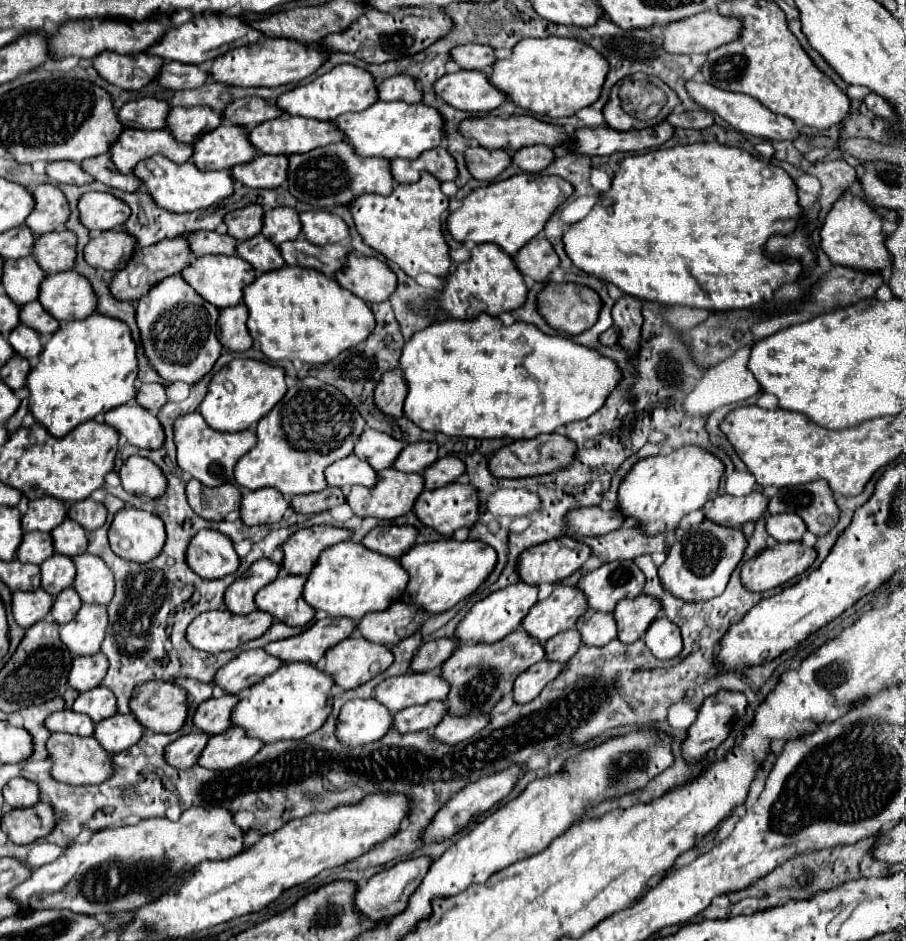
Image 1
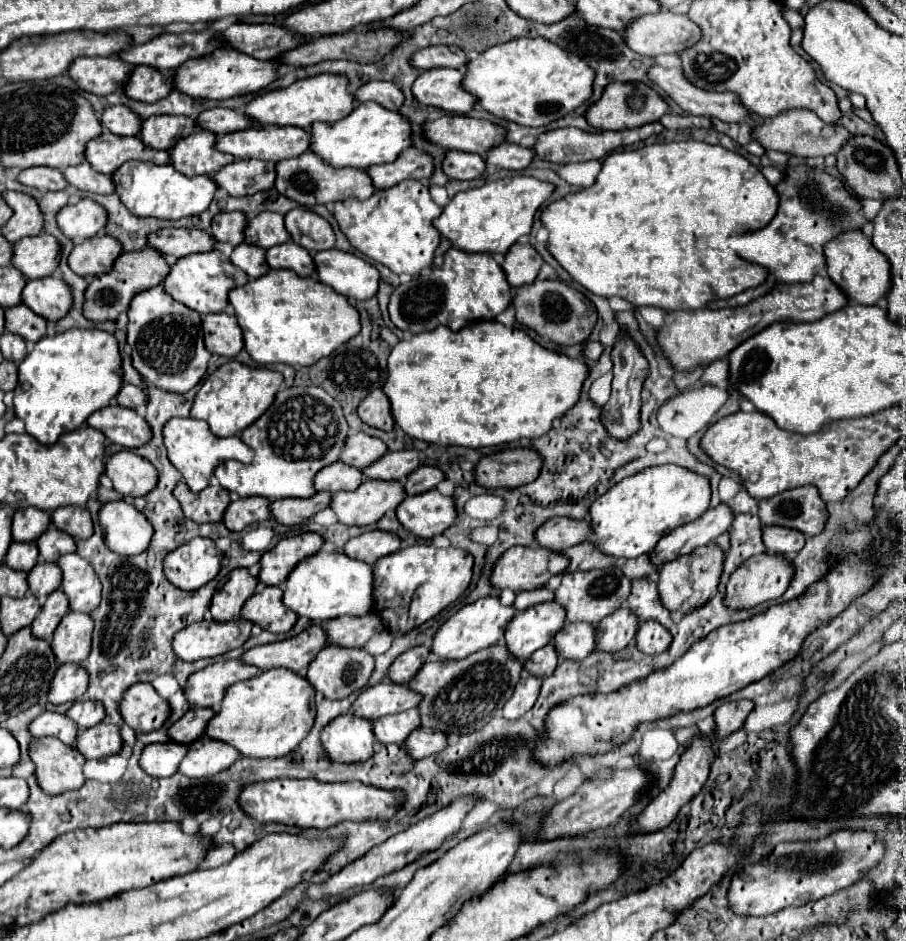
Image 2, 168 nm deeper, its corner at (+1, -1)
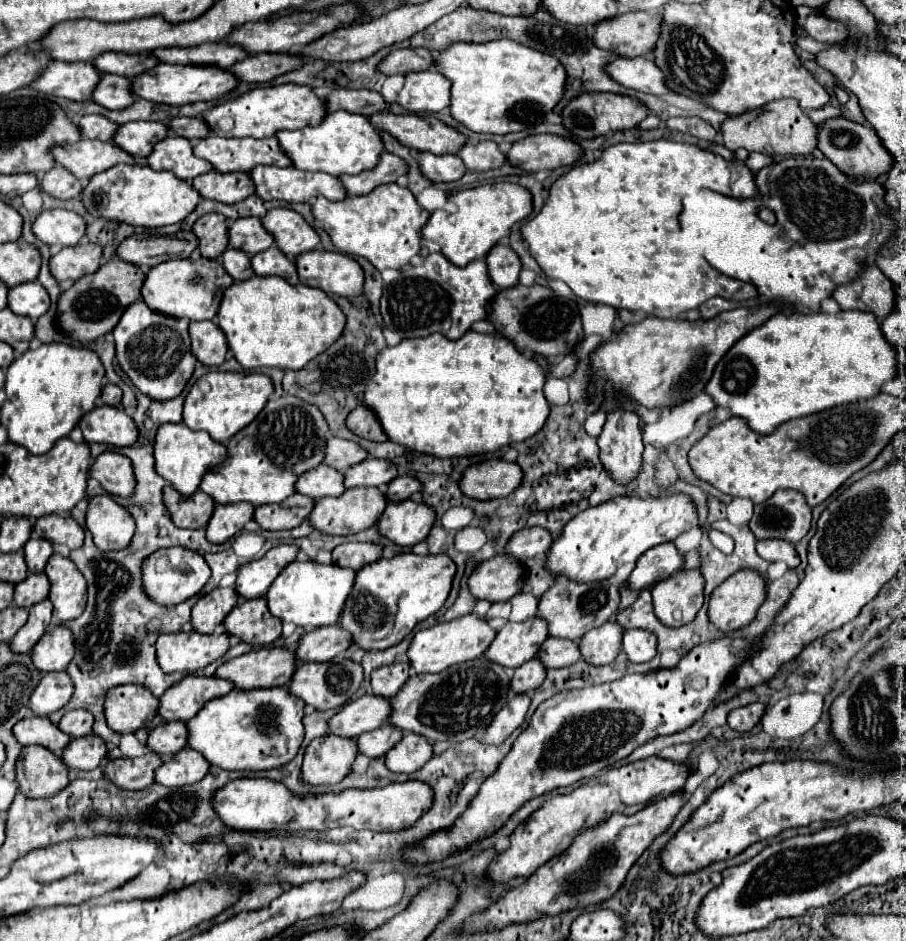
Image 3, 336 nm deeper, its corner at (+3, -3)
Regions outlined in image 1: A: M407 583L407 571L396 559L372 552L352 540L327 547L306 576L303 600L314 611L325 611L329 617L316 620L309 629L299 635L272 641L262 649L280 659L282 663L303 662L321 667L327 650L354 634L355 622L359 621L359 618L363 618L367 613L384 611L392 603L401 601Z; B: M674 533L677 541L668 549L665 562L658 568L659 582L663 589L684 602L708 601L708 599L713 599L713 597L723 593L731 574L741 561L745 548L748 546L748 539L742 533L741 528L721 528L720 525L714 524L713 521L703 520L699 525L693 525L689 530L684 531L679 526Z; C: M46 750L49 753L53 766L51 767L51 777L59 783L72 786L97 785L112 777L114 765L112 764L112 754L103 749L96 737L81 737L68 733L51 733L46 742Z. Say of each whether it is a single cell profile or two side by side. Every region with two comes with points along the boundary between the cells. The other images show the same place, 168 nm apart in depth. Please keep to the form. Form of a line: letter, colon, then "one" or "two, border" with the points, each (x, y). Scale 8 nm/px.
A: two, border (329, 617), (347, 616), (356, 621)
B: one
C: one

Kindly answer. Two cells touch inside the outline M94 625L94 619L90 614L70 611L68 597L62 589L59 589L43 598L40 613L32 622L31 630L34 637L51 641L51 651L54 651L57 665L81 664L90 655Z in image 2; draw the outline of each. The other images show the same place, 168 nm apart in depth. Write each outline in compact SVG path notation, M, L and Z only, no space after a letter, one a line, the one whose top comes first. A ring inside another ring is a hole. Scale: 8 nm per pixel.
M62 589L55 590L55 592L43 598L40 613L31 624L33 636L51 641L58 623L68 612L71 612L70 602Z
M71 611L58 623L51 639L57 665L81 664L90 655L94 619L90 614Z

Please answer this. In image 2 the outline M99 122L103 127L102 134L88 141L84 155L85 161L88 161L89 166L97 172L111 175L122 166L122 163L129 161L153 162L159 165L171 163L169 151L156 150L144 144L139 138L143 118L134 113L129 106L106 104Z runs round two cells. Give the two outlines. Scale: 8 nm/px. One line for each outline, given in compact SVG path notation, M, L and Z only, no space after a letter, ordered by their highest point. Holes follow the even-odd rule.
M105 105L105 109L99 117L103 129L110 130L119 137L139 136L142 130L143 118L134 113L126 105Z
M103 129L97 138L88 141L84 157L91 168L107 175L113 174L122 163L129 161L159 165L171 163L169 151L147 146L139 136L119 137L107 129Z

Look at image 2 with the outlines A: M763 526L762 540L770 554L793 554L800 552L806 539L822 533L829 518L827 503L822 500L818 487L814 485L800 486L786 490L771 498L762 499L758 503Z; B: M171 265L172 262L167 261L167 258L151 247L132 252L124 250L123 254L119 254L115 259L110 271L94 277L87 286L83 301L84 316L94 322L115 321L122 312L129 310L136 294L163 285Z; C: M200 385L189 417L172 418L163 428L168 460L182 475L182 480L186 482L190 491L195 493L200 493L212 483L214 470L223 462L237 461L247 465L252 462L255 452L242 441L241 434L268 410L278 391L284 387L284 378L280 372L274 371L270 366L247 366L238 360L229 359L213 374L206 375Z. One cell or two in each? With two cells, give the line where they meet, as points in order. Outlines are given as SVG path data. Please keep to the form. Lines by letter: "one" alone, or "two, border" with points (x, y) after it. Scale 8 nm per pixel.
A: two, border (763, 527), (771, 524), (785, 525), (797, 529), (807, 537)
B: one
C: two, border (189, 417), (202, 419), (208, 428), (218, 436), (240, 437)

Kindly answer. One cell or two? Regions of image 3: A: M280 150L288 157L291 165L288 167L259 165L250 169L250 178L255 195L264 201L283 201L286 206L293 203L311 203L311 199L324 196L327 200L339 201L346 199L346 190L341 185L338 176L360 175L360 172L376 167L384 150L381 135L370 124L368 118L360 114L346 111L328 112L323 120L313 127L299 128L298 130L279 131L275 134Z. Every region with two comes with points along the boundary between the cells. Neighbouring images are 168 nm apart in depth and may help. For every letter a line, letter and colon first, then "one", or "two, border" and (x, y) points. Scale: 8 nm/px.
A: two, border (291, 166), (303, 170), (324, 171), (336, 177)

